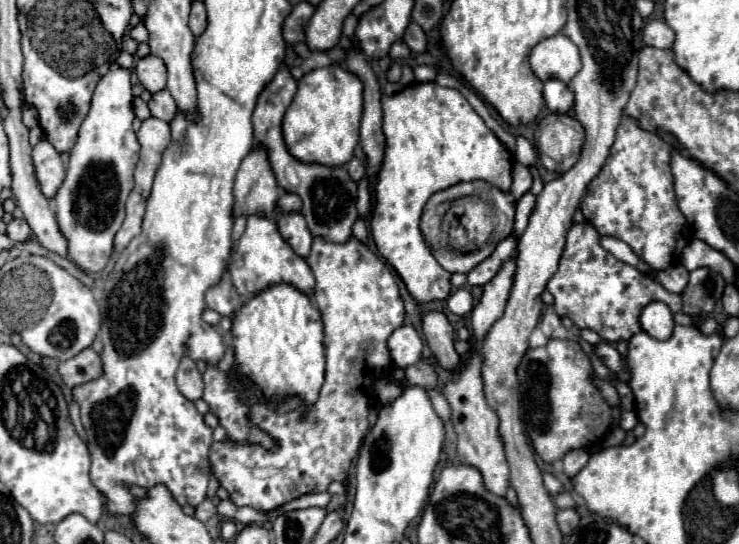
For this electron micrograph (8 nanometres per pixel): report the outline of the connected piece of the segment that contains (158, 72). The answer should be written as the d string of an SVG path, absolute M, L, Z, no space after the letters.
M149 55L149 57L145 57L145 59L139 59L135 71L137 71L137 75L139 75L141 85L143 85L149 93L157 93L157 91L165 89L167 67L165 67L165 63L163 63L159 57Z

